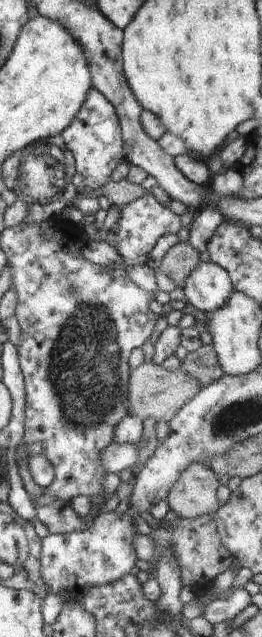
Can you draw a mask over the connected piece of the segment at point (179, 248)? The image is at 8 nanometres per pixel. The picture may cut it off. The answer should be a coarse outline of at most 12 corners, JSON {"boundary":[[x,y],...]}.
{"boundary":[[178,242],[166,253],[158,270],[177,289],[200,262],[189,242]]}

